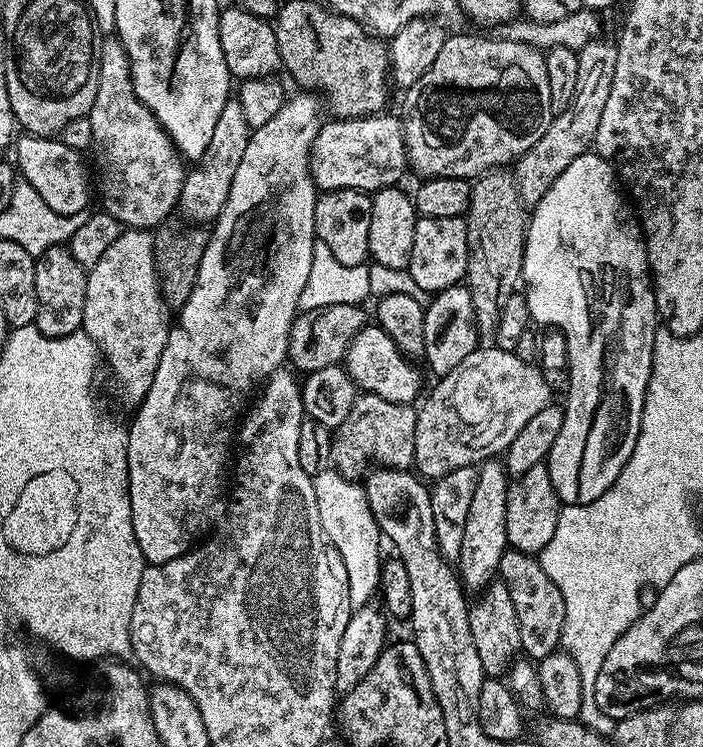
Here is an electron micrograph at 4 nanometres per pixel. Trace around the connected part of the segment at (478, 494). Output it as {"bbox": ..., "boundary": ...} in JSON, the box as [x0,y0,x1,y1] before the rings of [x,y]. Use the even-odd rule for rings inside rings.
{"bbox":[458,458,510,590],"boundary":[[[493,458],[479,465],[470,514],[466,514],[462,554],[458,561],[458,575],[465,589],[483,590],[493,583],[498,576],[502,554],[509,551],[510,545],[506,538],[506,494],[509,483],[510,477],[503,459]]]}

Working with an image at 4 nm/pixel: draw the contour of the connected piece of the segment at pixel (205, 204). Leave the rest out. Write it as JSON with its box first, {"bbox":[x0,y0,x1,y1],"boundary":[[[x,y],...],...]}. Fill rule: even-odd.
{"bbox":[178,98,249,226],"boundary":[[[235,98],[228,99],[226,106],[222,106],[222,114],[218,114],[218,123],[214,125],[214,135],[210,137],[210,146],[206,146],[206,154],[194,161],[184,177],[178,212],[184,215],[181,217],[185,221],[196,226],[208,226],[220,217],[226,198],[230,198],[230,186],[234,186],[234,174],[242,162],[249,135],[242,106]]]}

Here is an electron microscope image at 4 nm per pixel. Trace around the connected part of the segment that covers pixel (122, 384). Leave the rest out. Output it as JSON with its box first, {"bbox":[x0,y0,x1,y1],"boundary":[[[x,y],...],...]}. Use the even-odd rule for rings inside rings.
{"bbox":[82,228,170,406],"boundary":[[[128,228],[121,231],[120,237],[111,244],[98,258],[93,268],[87,269],[86,306],[84,307],[84,323],[82,330],[96,343],[103,363],[108,364],[116,384],[120,387],[120,396],[131,406],[139,406],[150,390],[150,382],[154,382],[154,370],[158,370],[158,362],[162,358],[162,350],[166,350],[170,309],[164,303],[164,295],[160,293],[160,276],[156,273],[154,258],[153,233],[143,228]]]}

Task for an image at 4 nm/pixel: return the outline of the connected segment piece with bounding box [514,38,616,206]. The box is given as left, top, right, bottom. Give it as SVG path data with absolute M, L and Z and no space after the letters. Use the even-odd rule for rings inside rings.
M593 38L576 53L578 58L578 86L574 90L574 98L566 110L553 115L550 126L546 126L546 134L526 150L514 164L514 175L518 194L525 205L534 206L554 186L554 178L574 162L582 154L586 154L595 145L598 134L598 122L602 122L602 109L606 106L606 98L610 98L610 86L614 82L614 66L616 65L616 44L613 41Z

